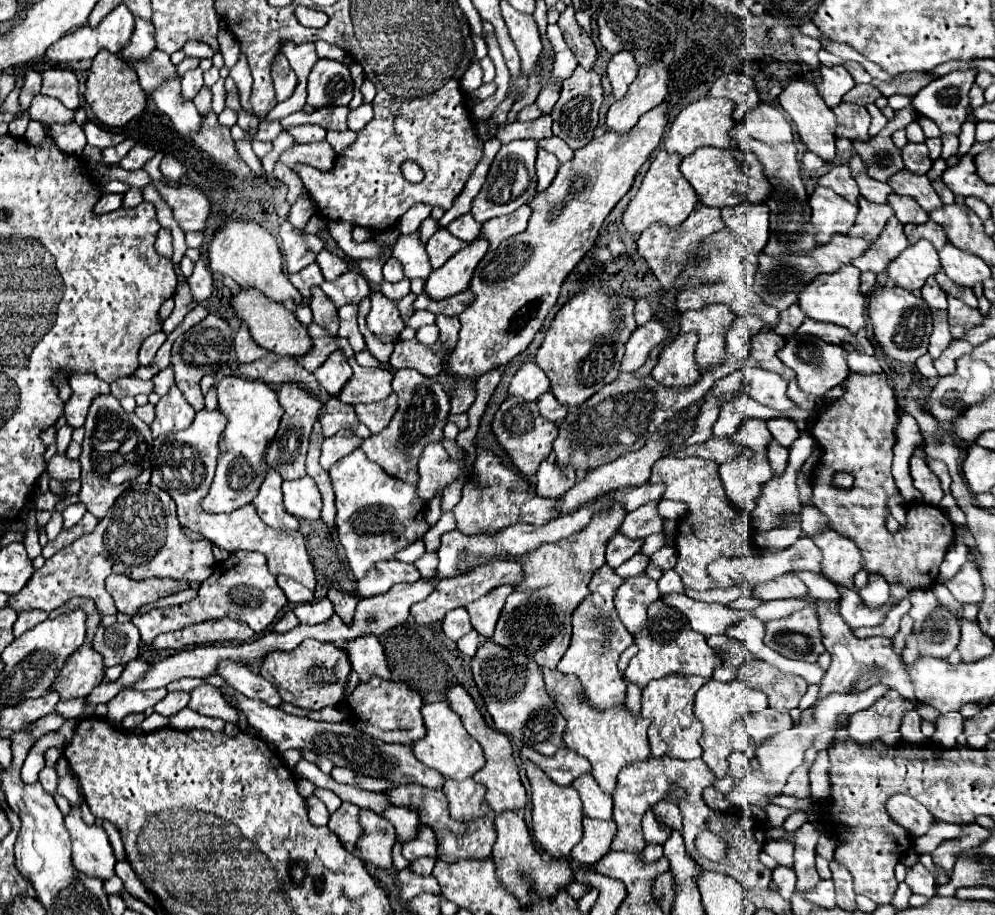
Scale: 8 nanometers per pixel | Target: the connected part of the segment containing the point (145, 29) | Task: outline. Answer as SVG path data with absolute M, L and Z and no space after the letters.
M135 19L135 31L131 37L131 43L121 51L123 59L129 63L137 63L141 59L147 59L155 51L155 29L149 21Z

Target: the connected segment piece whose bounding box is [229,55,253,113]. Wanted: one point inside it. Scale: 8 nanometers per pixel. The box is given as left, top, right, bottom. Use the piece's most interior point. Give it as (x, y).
(240, 74)

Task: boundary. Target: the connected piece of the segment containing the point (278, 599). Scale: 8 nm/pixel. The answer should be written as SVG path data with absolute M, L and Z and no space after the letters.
M231 551L229 557L215 567L211 577L207 577L207 581L201 583L195 599L183 605L151 609L145 615L133 617L133 625L139 629L143 645L151 645L153 639L161 633L177 631L177 629L183 629L185 625L203 623L211 619L223 619L223 617L243 621L255 633L263 633L273 623L277 613L285 607L285 603L287 603L287 597L275 583L275 577L267 571L267 561L261 553Z

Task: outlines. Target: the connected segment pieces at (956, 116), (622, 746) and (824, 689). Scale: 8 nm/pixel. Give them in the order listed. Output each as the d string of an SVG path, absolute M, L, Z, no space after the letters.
M951 71L927 87L923 87L911 101L917 113L937 123L941 133L959 135L967 119L969 89L975 83L975 71Z
M543 667L543 679L547 693L553 697L555 705L559 707L559 713L567 719L567 729L565 729L565 745L585 757L591 763L591 775L599 783L599 787L613 795L617 787L617 775L623 767L639 761L647 761L649 757L649 741L647 741L647 729L651 725L649 719L643 717L631 717L625 707L621 709L607 709L607 711L597 711L591 709L591 705L583 697L581 683L577 681L575 675L563 675L557 669L547 669Z
M795 571L798 576L805 576L805 585L808 587L810 597L816 599L815 609L819 613L819 629L823 633L823 645L825 651L831 655L831 665L821 681L821 691L819 697L825 697L833 691L837 693L845 693L851 687L857 687L859 691L867 689L869 685L875 685L877 681L891 685L891 689L899 691L903 697L907 697L915 709L919 709L923 703L915 697L915 691L911 687L911 679L907 677L901 657L895 655L893 651L893 641L887 637L867 637L867 639L857 639L853 635L853 631L849 629L849 625L829 609L829 603L837 603L839 601L839 591L835 589L835 585L831 581L827 581L823 575L811 573L809 571Z

